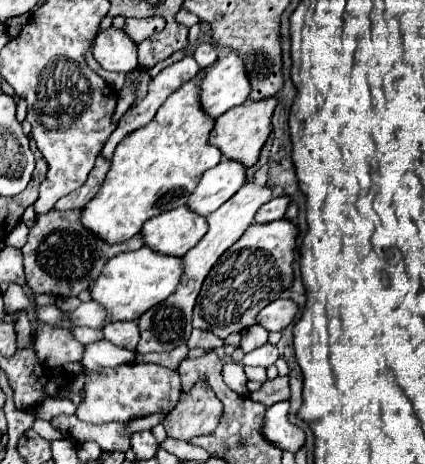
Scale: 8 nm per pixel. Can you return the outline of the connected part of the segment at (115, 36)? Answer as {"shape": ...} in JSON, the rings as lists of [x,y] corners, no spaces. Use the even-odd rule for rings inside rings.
{"shape":[[[110,26],[108,30],[100,30],[92,44],[94,60],[110,72],[130,72],[136,68],[136,42],[120,30]]]}

